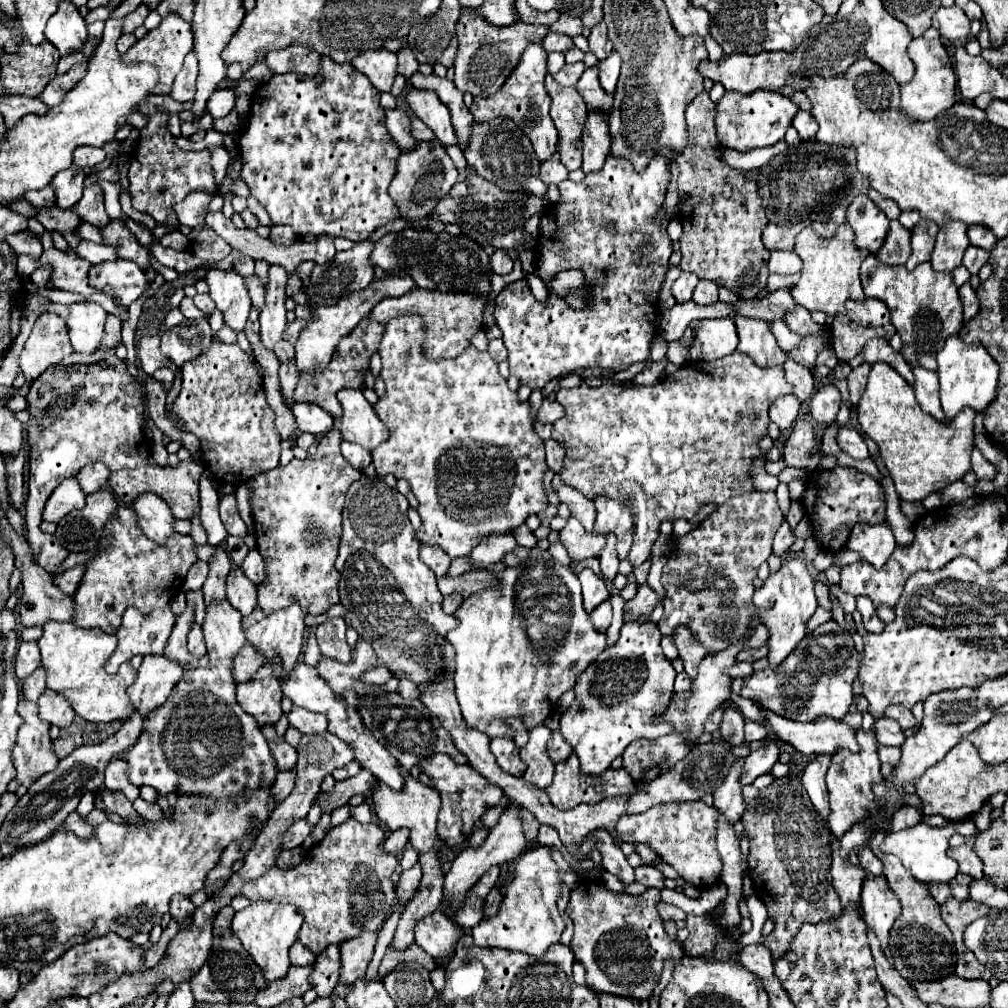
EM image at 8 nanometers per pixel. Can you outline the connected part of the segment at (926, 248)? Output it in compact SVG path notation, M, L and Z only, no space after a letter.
M921 219L915 229L913 229L913 251L911 251L911 257L909 261L905 263L905 267L911 271L913 267L917 267L919 263L923 261L929 261L931 257L931 251L933 251L933 243L937 239L937 233L939 233L939 227L937 223L931 223L929 219Z

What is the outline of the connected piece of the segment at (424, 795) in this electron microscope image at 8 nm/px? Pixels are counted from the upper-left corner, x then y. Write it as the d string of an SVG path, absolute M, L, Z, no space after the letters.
M401 767L403 771L403 791L395 791L391 787L387 787L385 783L375 783L375 787L371 789L371 801L373 801L373 811L379 823L383 823L389 831L395 831L399 827L407 827L411 831L411 845L419 851L425 853L431 847L435 847L437 841L437 813L441 807L441 799L439 793L423 783L419 783L417 779L413 779L409 775L409 771L405 767Z

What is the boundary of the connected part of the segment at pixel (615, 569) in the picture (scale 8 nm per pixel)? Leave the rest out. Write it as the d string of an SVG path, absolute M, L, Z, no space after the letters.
M607 535L607 547L601 551L599 561L601 561L603 579L613 583L613 579L619 573L619 559L617 559L617 551L615 551L615 535Z

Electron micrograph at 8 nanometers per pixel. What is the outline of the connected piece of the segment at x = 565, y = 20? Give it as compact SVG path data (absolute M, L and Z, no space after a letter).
M565 13L565 15L559 17L557 23L551 25L551 31L565 33L565 35L569 35L569 37L577 37L577 35L581 35L581 31L583 31L583 23L581 23L579 17L571 17L571 15Z

